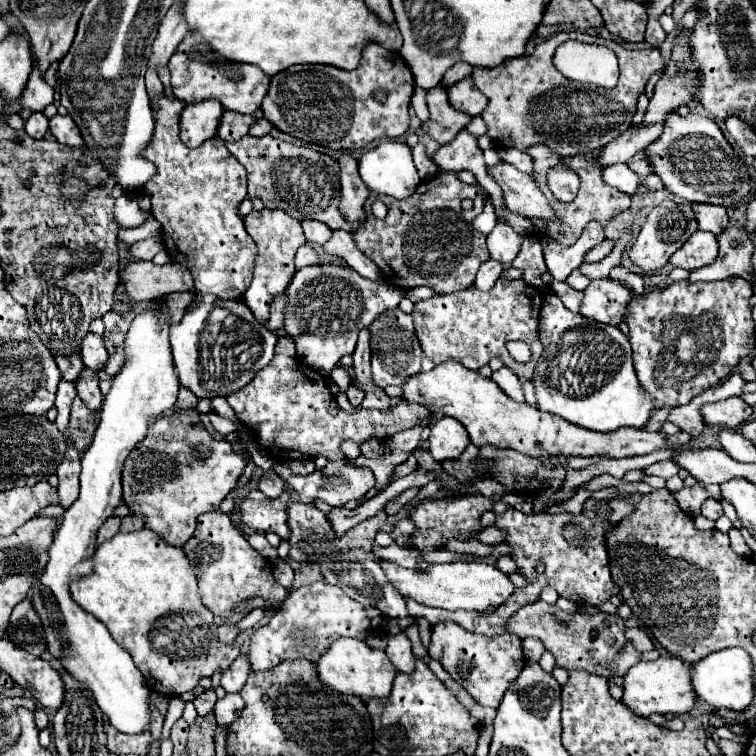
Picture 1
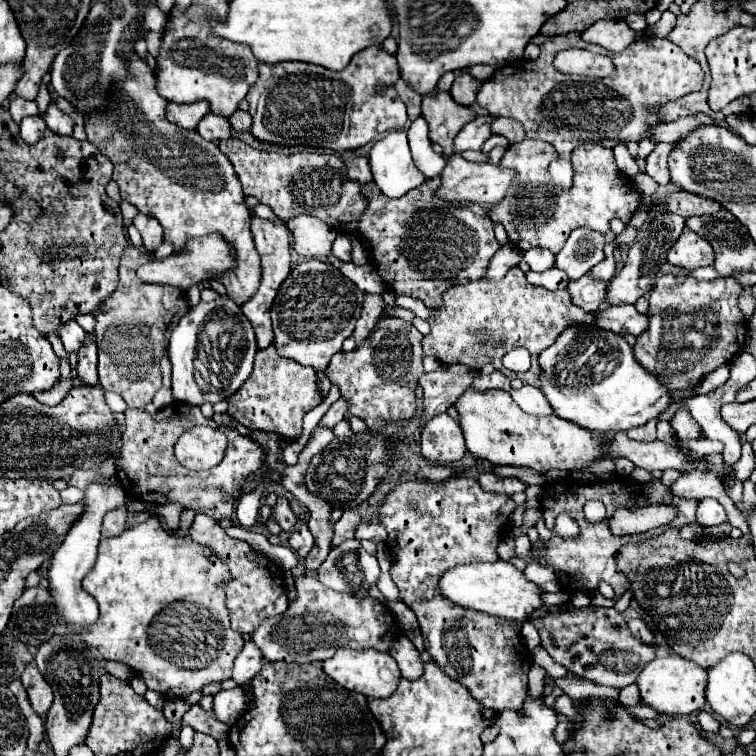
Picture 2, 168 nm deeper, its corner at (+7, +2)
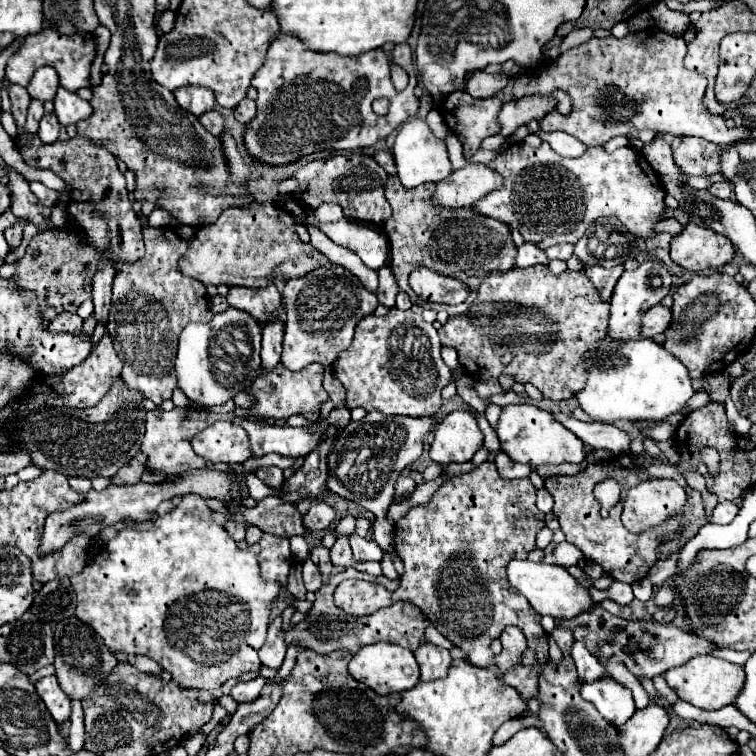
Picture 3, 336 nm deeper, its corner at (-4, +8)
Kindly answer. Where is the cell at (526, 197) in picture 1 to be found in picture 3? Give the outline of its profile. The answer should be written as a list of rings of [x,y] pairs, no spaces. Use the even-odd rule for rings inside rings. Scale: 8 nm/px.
[[[467,162],[463,168],[453,170],[445,180],[437,182],[435,204],[449,208],[473,206],[489,192],[503,184],[503,176],[479,162]]]

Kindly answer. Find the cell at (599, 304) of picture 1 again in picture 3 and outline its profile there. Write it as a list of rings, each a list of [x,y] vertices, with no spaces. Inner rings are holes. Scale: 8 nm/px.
[[[657,304],[655,308],[649,308],[641,318],[641,338],[653,338],[655,334],[663,334],[665,328],[669,328],[671,322],[671,310]]]

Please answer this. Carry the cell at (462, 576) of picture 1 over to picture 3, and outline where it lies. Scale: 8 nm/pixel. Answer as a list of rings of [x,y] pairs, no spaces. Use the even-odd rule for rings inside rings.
[[[511,560],[507,564],[507,582],[513,590],[517,590],[519,594],[523,594],[531,608],[537,614],[547,614],[553,618],[559,616],[575,616],[579,612],[583,612],[583,608],[591,608],[595,602],[591,600],[587,588],[579,586],[577,580],[561,566],[555,564],[545,564],[545,562],[529,562],[529,560]]]

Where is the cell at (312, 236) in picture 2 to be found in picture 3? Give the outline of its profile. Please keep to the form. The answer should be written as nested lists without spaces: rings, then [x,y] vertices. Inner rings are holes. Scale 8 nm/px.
[[[321,204],[313,214],[319,222],[337,222],[343,218],[343,210],[339,208],[339,204]]]

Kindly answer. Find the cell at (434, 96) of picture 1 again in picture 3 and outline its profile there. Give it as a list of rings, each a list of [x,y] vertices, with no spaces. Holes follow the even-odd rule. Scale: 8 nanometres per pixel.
[[[465,90],[451,92],[439,112],[447,124],[447,128],[463,138],[463,156],[469,160],[477,148],[481,146],[483,138],[497,134],[497,114],[501,108],[499,98],[473,98]]]

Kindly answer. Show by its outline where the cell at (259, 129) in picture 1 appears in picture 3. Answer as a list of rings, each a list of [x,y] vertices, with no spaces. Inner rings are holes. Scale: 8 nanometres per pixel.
[[[245,98],[239,102],[239,106],[235,108],[235,118],[243,124],[249,124],[255,118],[255,102],[251,98]]]

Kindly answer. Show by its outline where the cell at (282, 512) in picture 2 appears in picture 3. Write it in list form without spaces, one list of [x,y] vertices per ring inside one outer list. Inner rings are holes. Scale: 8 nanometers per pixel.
[[[311,502],[307,514],[303,514],[303,524],[307,530],[325,530],[335,520],[335,510],[323,502]]]

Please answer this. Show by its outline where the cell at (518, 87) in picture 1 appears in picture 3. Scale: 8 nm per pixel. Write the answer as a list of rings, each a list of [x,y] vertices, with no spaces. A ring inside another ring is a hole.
[[[647,28],[641,32],[633,32],[627,38],[591,38],[585,44],[579,44],[567,52],[563,52],[555,62],[537,68],[537,74],[521,74],[513,82],[513,100],[525,98],[525,96],[551,96],[555,90],[563,90],[571,96],[573,108],[569,116],[561,116],[557,110],[551,110],[539,120],[539,128],[543,132],[561,130],[577,140],[581,140],[587,146],[595,146],[597,140],[611,140],[613,136],[629,136],[633,132],[641,130],[653,130],[659,134],[673,134],[673,136],[697,136],[715,144],[733,144],[735,140],[743,140],[747,136],[749,128],[735,126],[727,128],[723,116],[711,114],[703,108],[701,100],[707,88],[707,78],[703,74],[691,72],[683,68],[683,58],[687,54],[685,40],[681,36],[667,34],[659,28]]]

